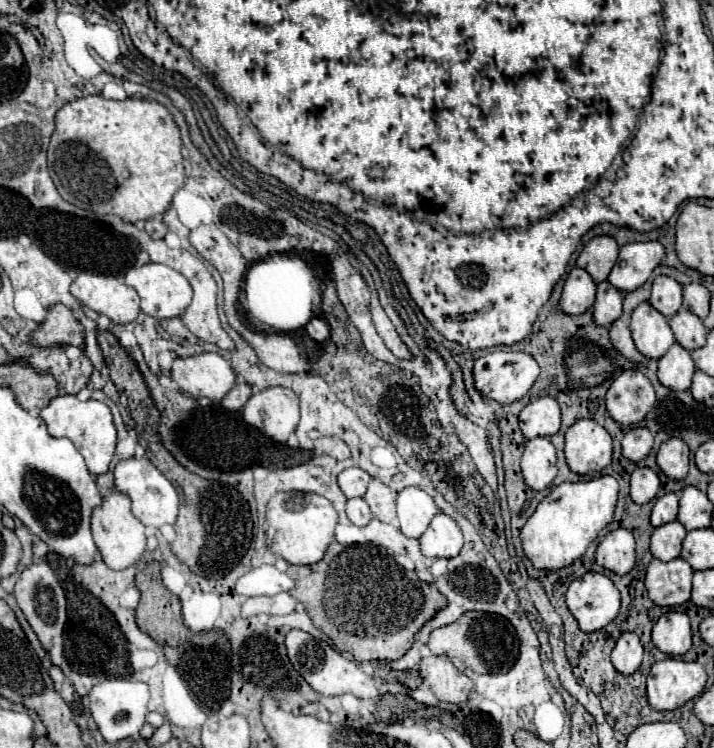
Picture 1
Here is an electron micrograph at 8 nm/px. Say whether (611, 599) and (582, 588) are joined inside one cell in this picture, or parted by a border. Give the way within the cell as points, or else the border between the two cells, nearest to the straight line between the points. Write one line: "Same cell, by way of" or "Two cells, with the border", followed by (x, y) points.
Same cell, by way of (597, 584)

